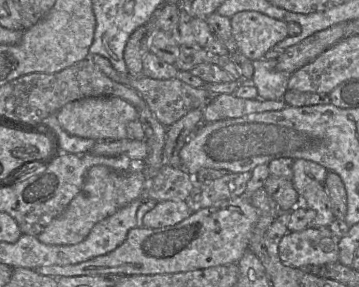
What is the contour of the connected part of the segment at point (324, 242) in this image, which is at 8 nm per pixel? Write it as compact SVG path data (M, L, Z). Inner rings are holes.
M329 227L288 231L279 242L279 258L283 265L295 268L339 262L339 240Z

